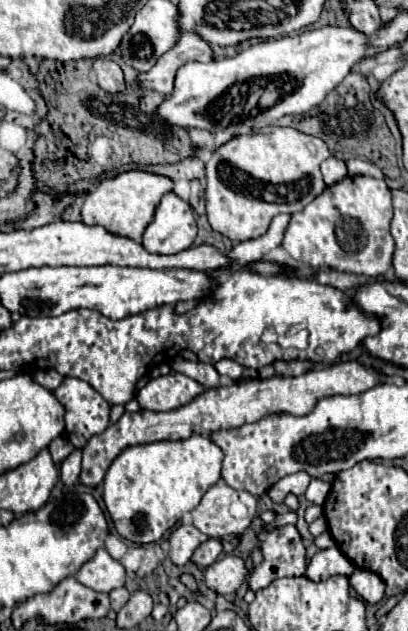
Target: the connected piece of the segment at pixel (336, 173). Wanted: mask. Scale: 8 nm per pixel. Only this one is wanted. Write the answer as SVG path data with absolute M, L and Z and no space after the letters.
M328 158L322 162L322 176L324 176L326 186L332 186L348 176L348 166L340 158Z

